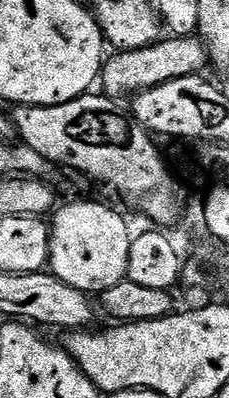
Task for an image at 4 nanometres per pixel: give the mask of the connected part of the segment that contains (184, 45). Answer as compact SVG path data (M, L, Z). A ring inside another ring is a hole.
M198 35L163 38L158 44L151 44L147 48L128 52L119 50L111 55L106 57L101 69L101 85L103 84L102 91L112 98L120 98L119 96L131 98L170 80L198 76L209 64L207 48Z

